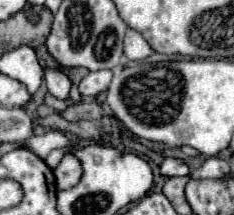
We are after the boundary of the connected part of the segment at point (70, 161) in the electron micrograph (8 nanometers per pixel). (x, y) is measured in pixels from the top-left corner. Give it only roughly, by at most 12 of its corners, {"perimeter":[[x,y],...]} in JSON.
{"perimeter":[[65,156],[53,170],[57,190],[69,190],[81,180],[81,164]]}

